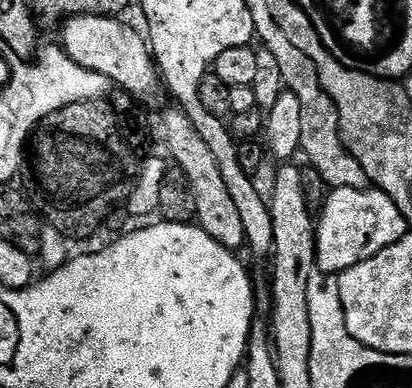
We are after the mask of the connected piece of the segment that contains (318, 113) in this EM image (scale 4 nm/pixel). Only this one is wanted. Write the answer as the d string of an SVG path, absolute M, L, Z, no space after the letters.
M282 46L282 51L276 52L277 66L281 69L281 82L288 90L293 92L293 95L299 101L301 106L301 116L299 117L299 133L301 134L301 145L299 148L300 154L305 154L305 163L311 166L321 175L322 180L326 184L336 184L338 187L359 187L364 188L367 180L363 169L356 163L348 151L342 149L341 139L337 133L337 113L336 109L329 99L327 93L322 91L321 85L318 81L318 76L314 71L314 66L308 58L302 57L290 46Z

